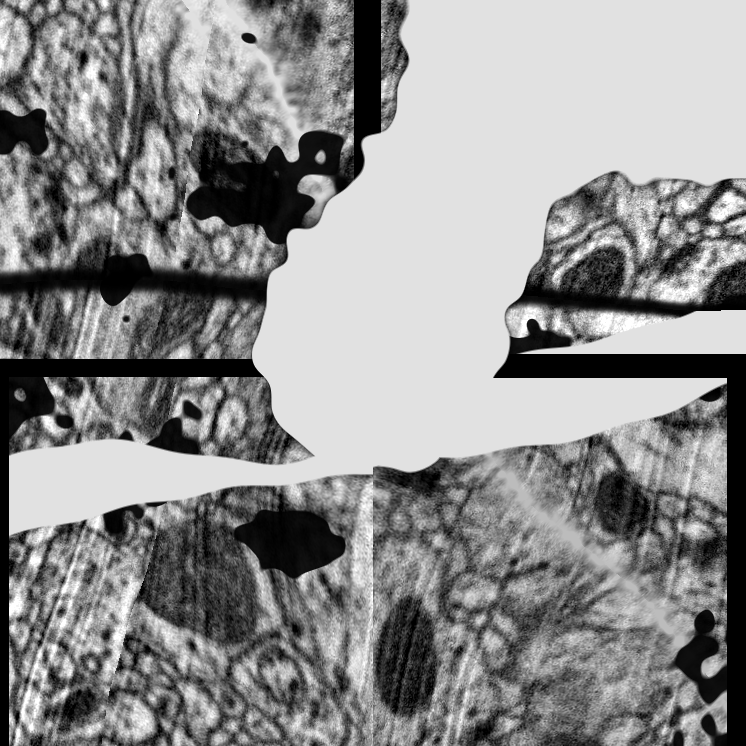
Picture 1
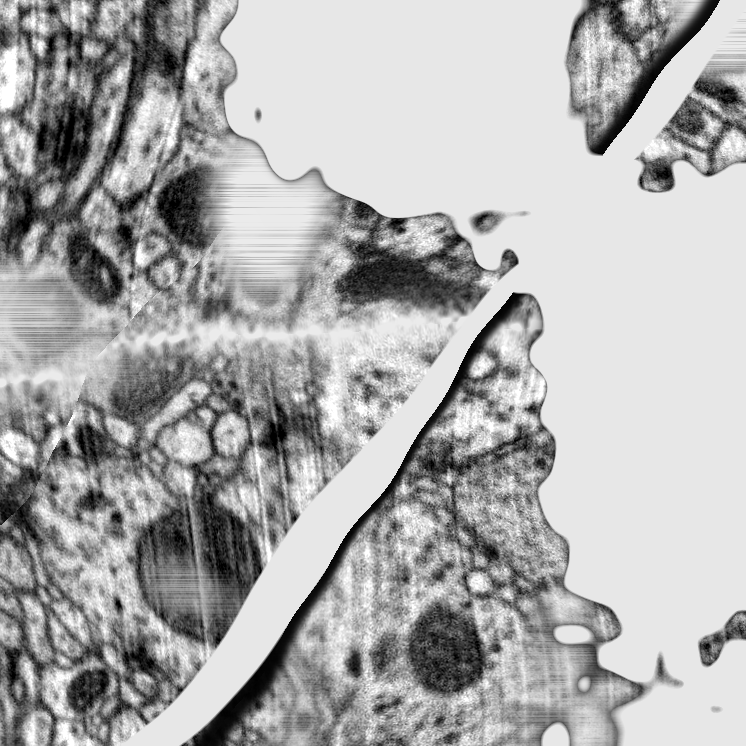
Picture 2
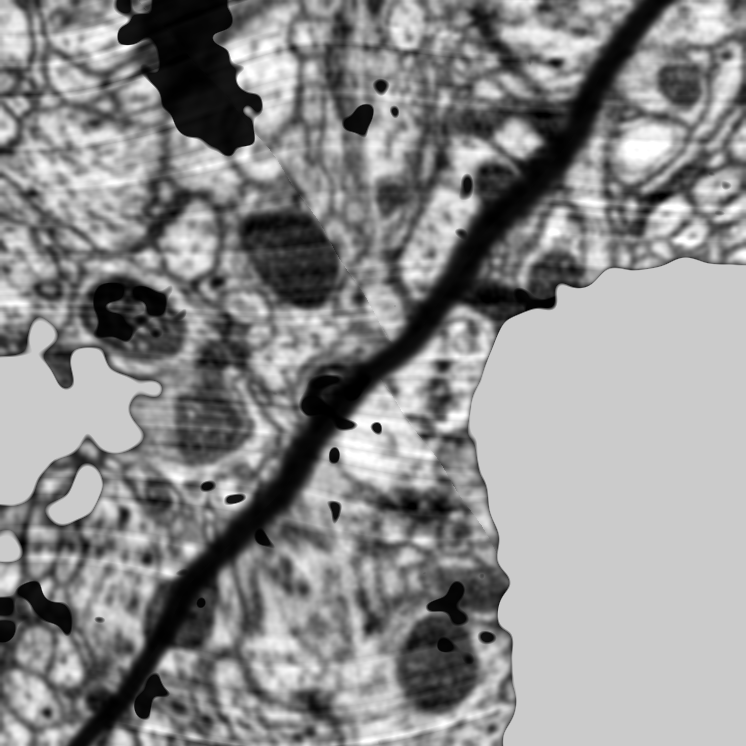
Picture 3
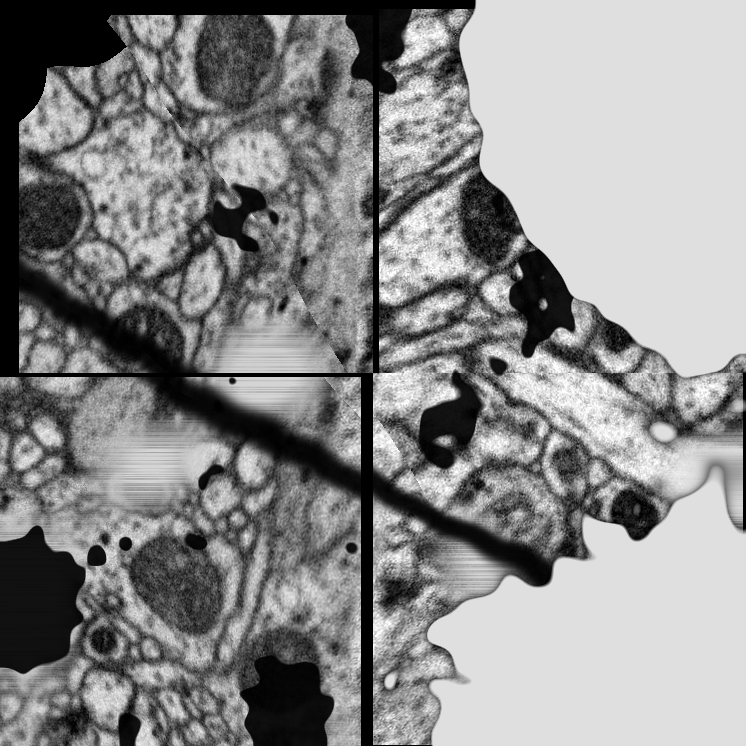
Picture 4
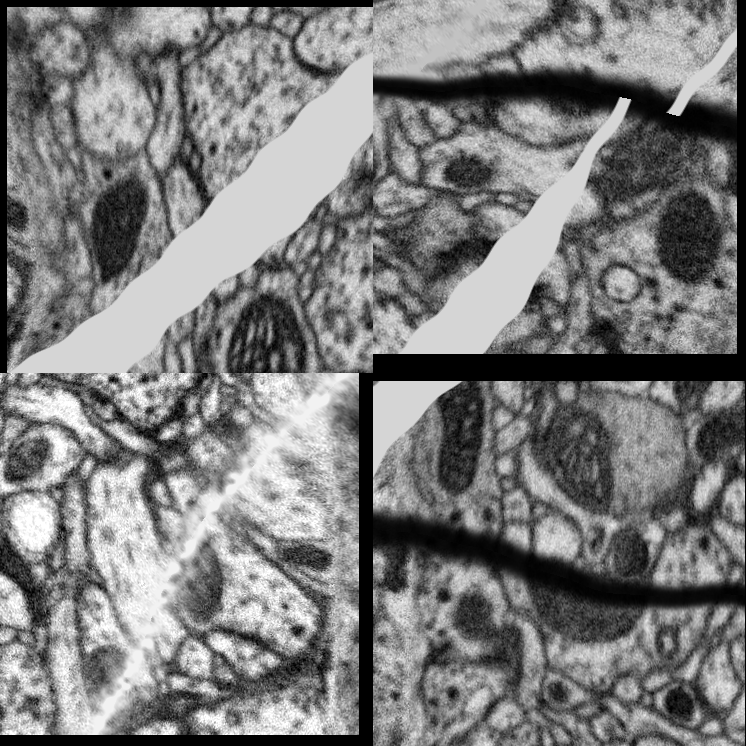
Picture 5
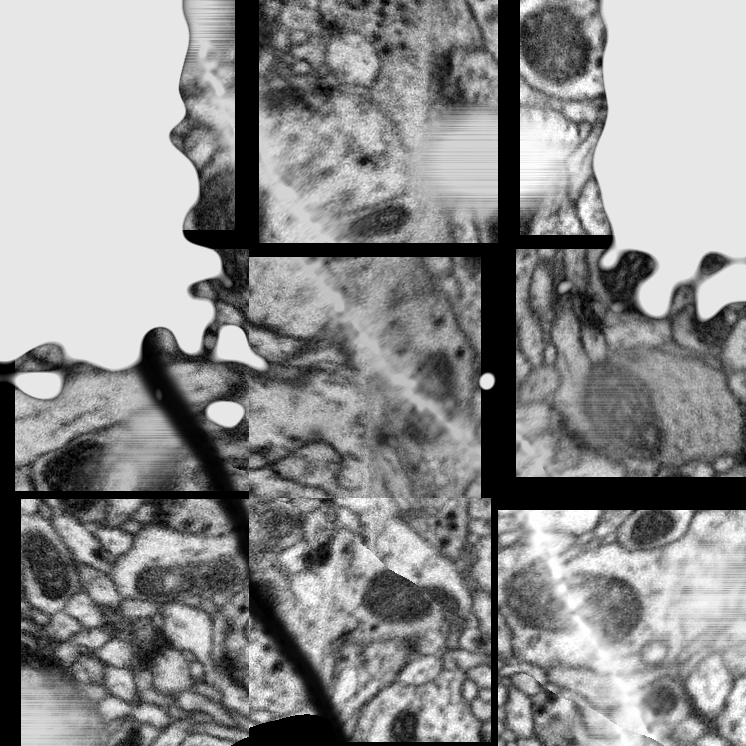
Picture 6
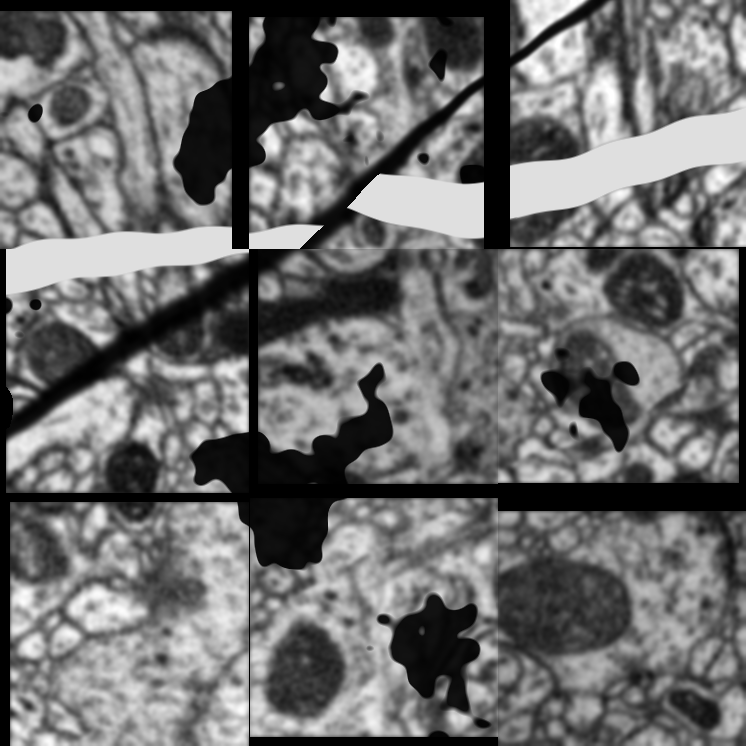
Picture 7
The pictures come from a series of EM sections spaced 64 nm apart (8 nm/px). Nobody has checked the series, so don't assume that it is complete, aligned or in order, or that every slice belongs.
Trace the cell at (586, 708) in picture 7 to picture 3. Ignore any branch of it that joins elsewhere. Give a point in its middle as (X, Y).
(153, 738)

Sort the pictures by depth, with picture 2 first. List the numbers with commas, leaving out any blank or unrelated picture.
2, 7, 1, 3, 5, 6, 4

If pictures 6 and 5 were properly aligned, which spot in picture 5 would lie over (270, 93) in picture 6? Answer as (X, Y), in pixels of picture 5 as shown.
(207, 415)

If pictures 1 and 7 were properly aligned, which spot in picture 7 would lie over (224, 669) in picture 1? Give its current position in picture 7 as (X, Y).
(552, 678)

